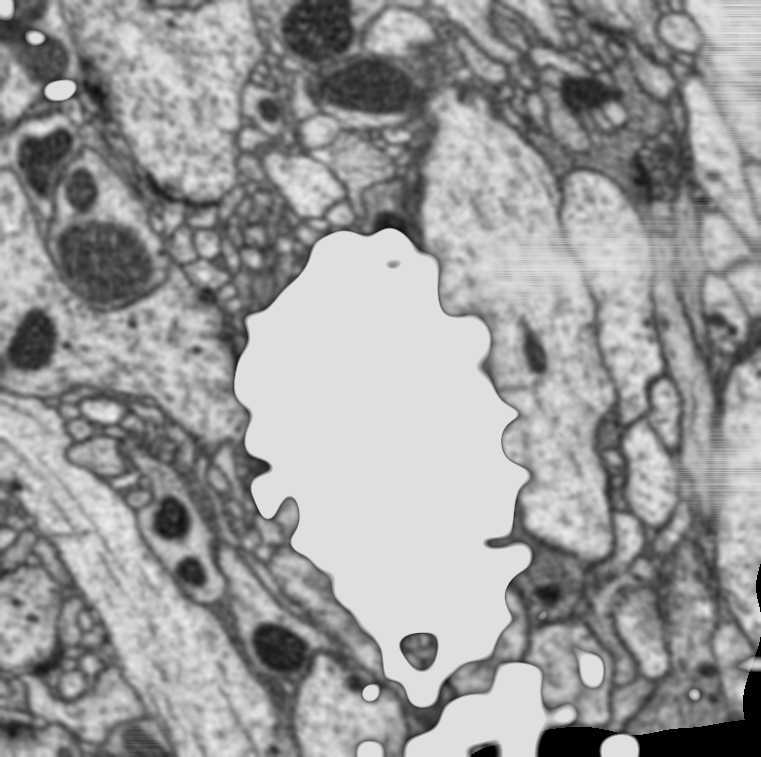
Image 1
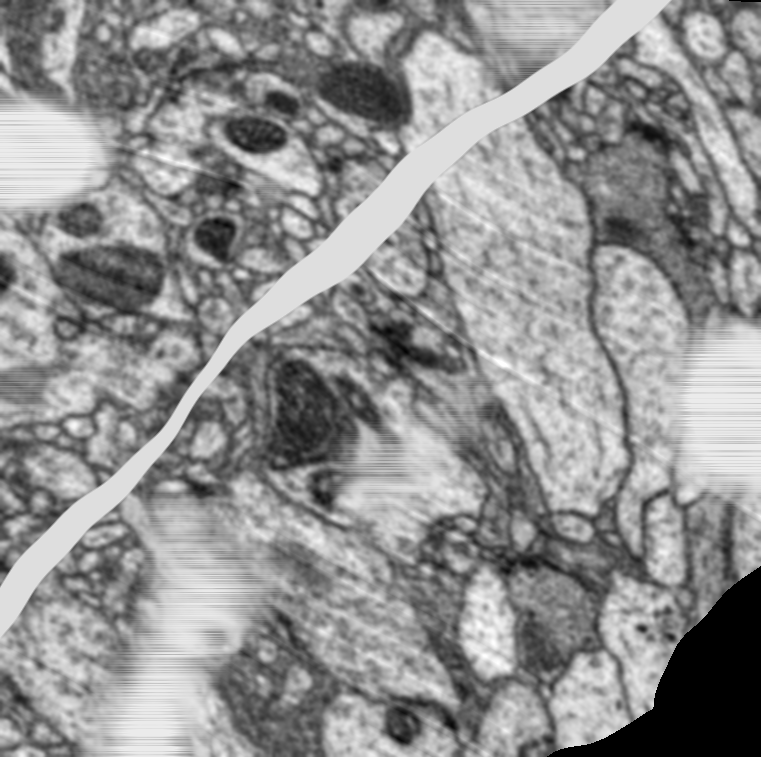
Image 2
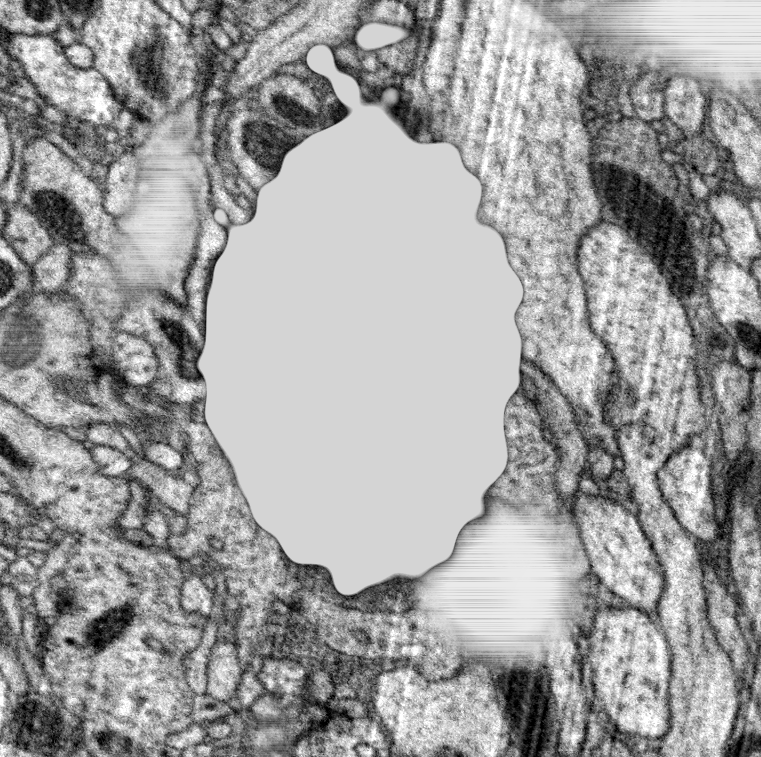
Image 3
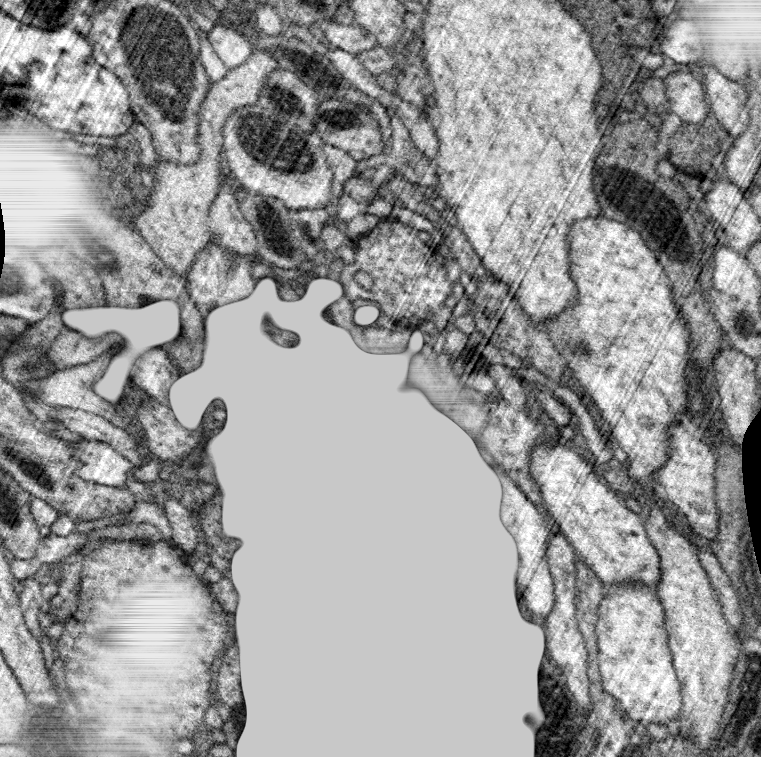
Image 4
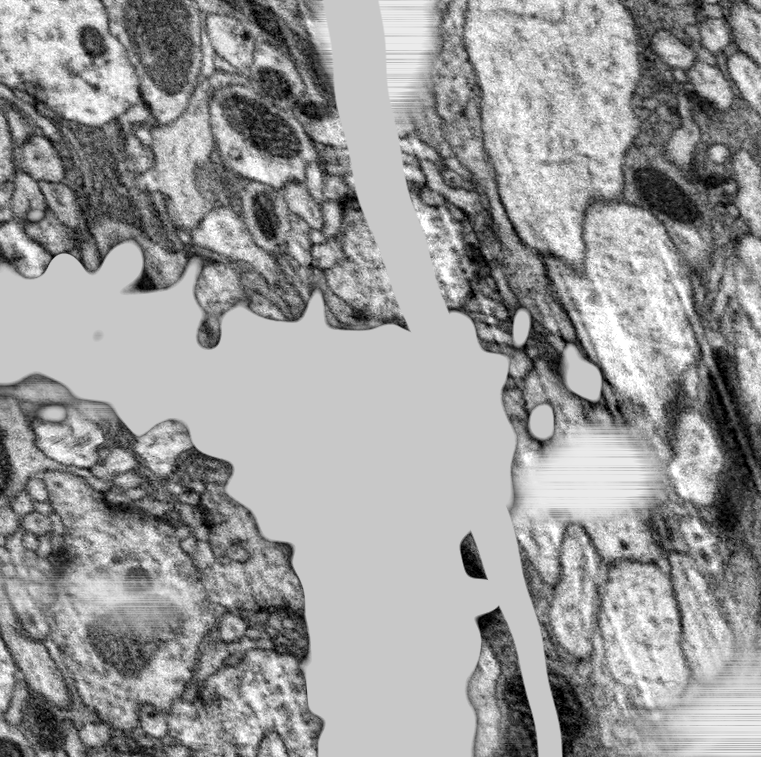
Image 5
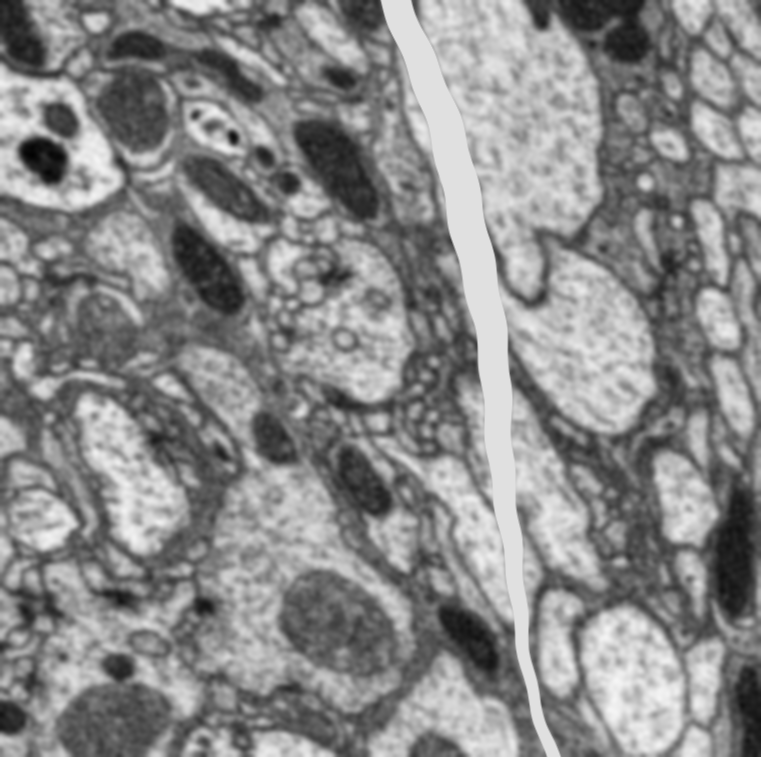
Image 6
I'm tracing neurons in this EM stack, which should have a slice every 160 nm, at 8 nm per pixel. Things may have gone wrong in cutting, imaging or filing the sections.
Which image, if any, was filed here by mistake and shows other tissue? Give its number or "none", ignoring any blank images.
none

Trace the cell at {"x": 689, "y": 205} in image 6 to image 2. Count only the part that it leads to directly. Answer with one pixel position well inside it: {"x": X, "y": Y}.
{"x": 750, "y": 287}

